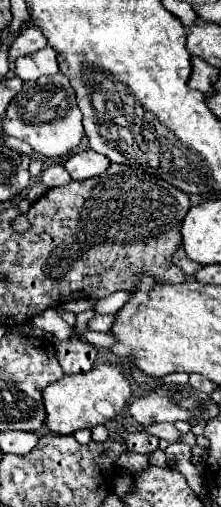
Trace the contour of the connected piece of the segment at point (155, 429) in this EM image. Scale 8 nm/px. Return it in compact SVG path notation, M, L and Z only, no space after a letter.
M170 422L146 426L146 432L148 432L148 434L154 434L156 438L164 438L164 440L168 440L168 442L180 442L180 438L182 438L182 432L176 430L176 426L170 424Z

